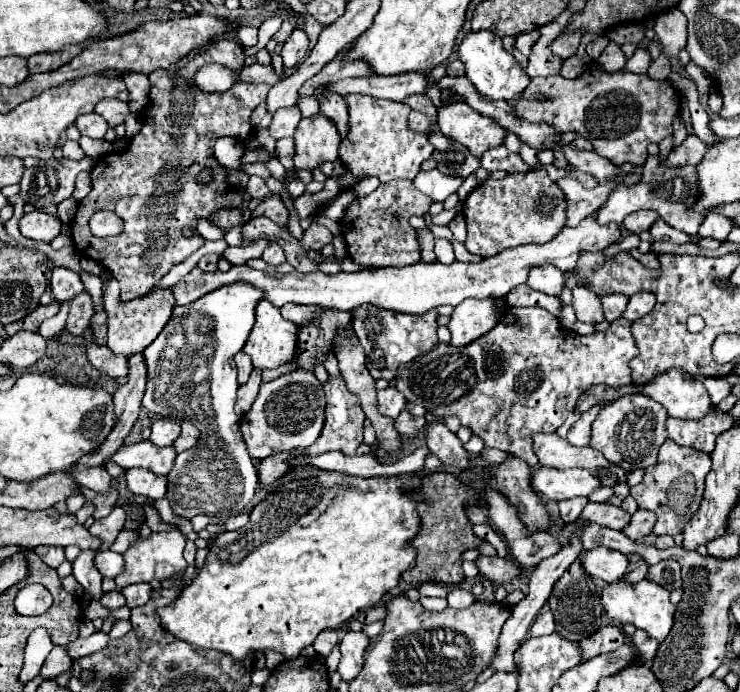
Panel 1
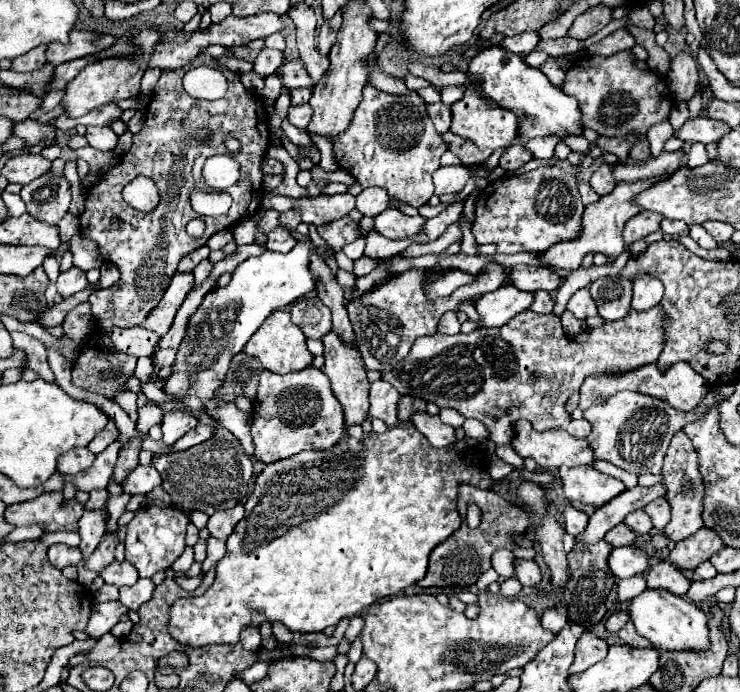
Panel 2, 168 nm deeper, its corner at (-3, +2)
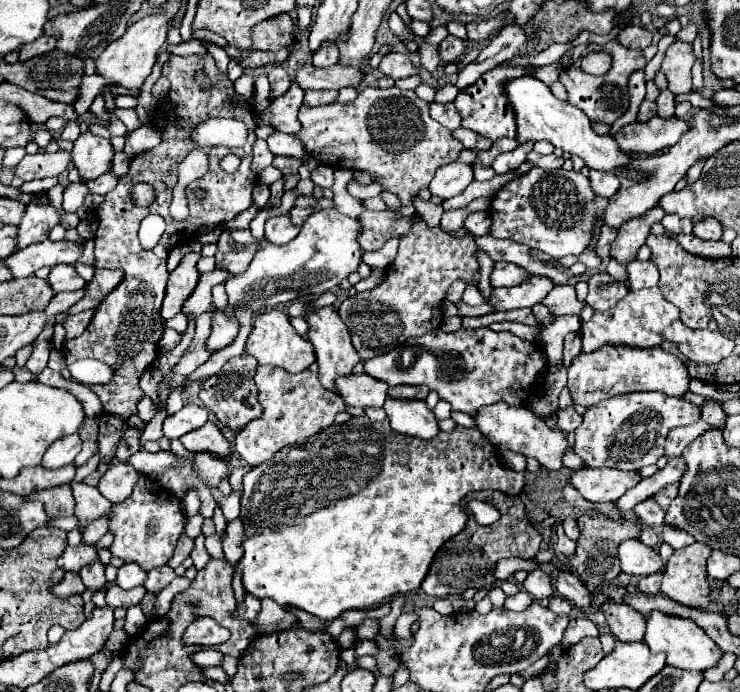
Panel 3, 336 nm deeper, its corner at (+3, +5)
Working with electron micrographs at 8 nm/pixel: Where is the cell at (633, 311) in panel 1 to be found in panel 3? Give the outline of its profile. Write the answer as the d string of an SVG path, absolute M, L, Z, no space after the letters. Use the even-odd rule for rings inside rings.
M631 261L627 265L629 271L629 285L633 291L645 289L645 287L655 287L659 281L659 271L653 261Z

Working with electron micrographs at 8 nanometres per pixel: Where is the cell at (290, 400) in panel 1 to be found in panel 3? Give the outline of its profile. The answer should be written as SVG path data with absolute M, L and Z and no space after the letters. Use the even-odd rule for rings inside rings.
M257 367L255 383L259 387L259 401L263 405L263 417L251 421L237 437L235 437L235 451L249 463L249 465L261 465L263 461L269 461L273 453L277 453L285 445L295 445L311 435L323 431L329 427L337 413L345 411L345 401L329 389L325 389L317 373L313 371L301 371L297 375L287 373L279 367Z

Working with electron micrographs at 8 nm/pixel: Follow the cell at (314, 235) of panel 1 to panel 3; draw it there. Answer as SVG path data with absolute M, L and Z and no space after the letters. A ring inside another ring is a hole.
M395 209L365 211L361 217L357 217L361 225L365 227L359 237L361 249L379 251L385 245L385 241L389 241L391 237L403 237L411 229L415 215L417 213L413 213L411 217L405 217Z

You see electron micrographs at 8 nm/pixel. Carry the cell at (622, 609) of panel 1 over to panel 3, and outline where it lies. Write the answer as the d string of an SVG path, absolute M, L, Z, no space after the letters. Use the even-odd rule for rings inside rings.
M653 611L647 617L647 631L645 631L645 643L649 645L651 653L667 653L667 665L685 669L685 671L707 671L711 667L717 667L719 659L723 657L723 651L719 645L709 639L701 627L693 625L691 619L681 617L667 617L661 611Z

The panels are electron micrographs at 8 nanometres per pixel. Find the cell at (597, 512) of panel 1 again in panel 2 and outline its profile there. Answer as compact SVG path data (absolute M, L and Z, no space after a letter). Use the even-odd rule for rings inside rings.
M635 510L635 512L627 514L623 522L625 522L629 528L633 528L637 534L641 534L641 536L645 536L645 534L649 534L649 532L653 530L651 520L649 520L649 516L647 516L643 510Z

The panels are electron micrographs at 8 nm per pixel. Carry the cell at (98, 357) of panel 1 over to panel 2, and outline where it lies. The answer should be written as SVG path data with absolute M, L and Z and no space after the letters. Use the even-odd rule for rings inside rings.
M140 357L137 360L137 367L134 371L134 376L137 377L141 382L153 381L151 378L153 374L153 366L149 362L149 357Z

